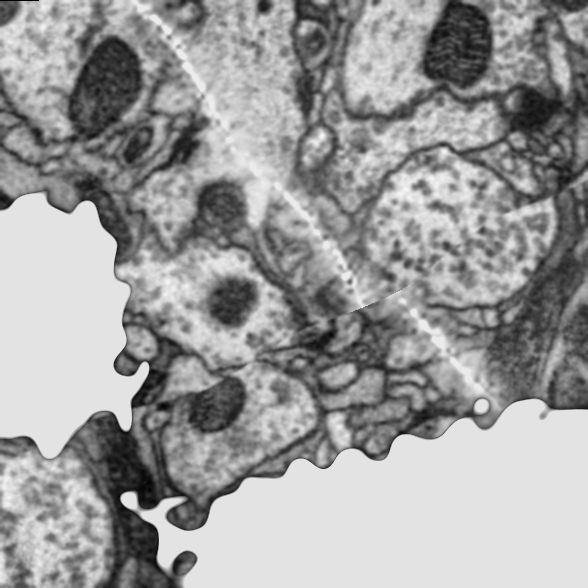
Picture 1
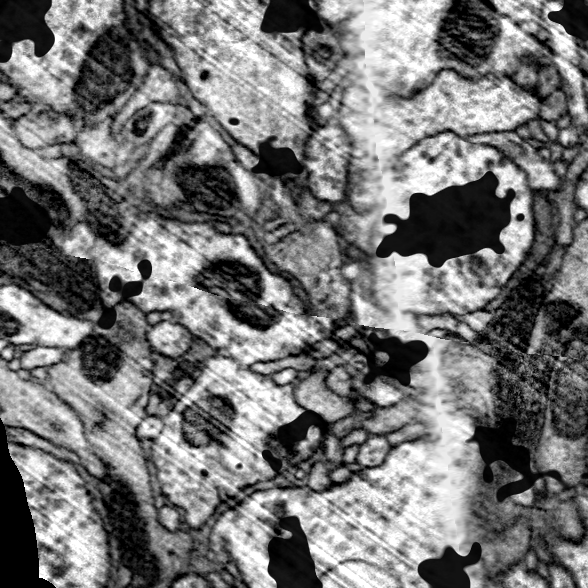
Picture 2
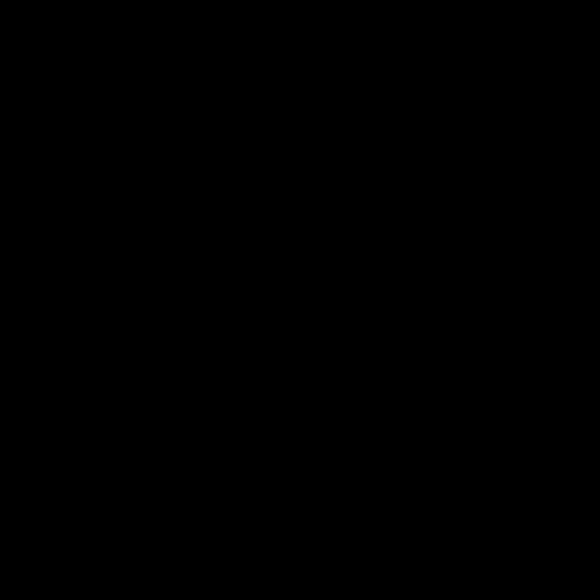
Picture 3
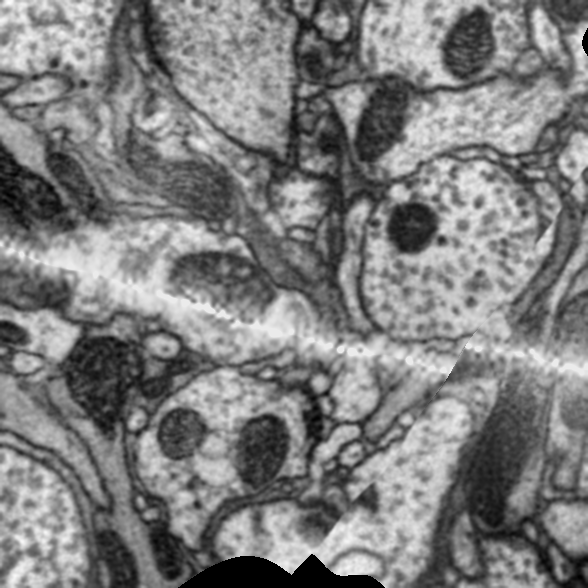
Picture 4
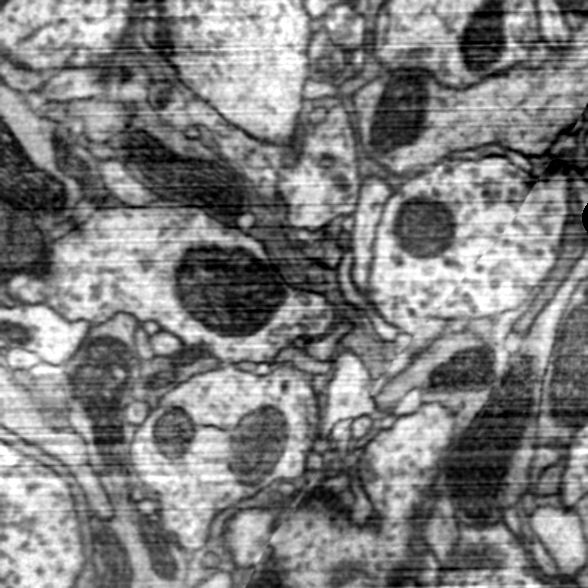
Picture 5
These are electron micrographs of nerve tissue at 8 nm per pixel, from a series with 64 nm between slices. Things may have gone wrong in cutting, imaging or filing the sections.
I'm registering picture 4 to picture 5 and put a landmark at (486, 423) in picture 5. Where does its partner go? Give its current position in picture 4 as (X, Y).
(498, 422)

